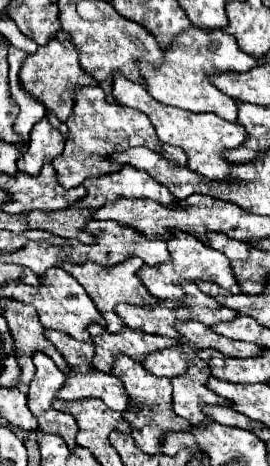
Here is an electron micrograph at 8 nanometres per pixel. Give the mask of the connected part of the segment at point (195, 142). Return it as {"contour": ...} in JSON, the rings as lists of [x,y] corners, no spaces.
{"contour":[[[118,71],[114,73],[112,95],[114,95],[114,99],[120,105],[134,107],[134,109],[146,113],[148,119],[152,121],[152,125],[154,125],[160,141],[166,143],[166,145],[174,145],[174,147],[184,149],[184,153],[188,157],[186,167],[192,169],[192,171],[196,171],[196,173],[202,173],[206,179],[212,179],[212,181],[222,181],[222,177],[226,177],[226,173],[230,171],[232,163],[224,161],[222,153],[226,149],[240,147],[242,141],[246,139],[246,129],[242,129],[242,125],[224,121],[222,117],[218,117],[214,113],[200,113],[200,115],[196,115],[196,113],[190,113],[190,111],[184,111],[184,109],[178,109],[178,107],[162,105],[160,101],[154,101],[154,97],[150,97],[146,93],[144,85],[126,79]]]}

